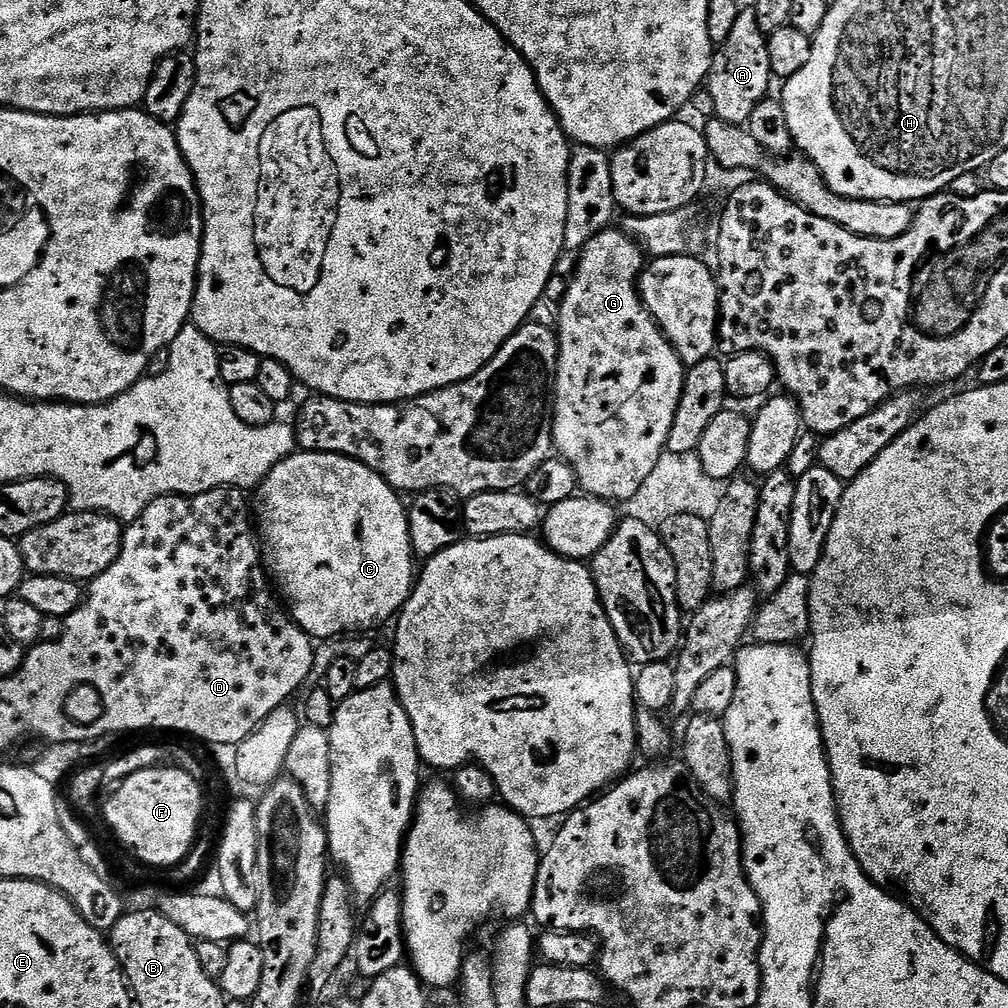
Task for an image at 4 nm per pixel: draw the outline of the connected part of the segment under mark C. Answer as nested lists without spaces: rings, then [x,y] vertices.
[[[297,450],[282,462],[278,462],[274,470],[270,470],[268,477],[255,489],[254,495],[256,495],[256,500],[254,496],[254,512],[258,517],[258,536],[262,541],[262,555],[266,571],[274,581],[279,595],[286,601],[292,619],[308,636],[320,641],[332,640],[343,632],[360,632],[363,628],[374,627],[376,623],[384,624],[388,619],[391,621],[404,607],[418,576],[418,564],[416,568],[417,561],[412,551],[412,535],[408,529],[408,508],[400,501],[403,500],[401,493],[391,488],[377,472],[370,470],[362,462],[342,458],[333,452]]]

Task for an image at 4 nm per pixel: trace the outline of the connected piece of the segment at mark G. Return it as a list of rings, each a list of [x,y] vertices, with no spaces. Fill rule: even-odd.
[[[613,226],[605,232],[600,232],[592,238],[588,245],[581,248],[578,253],[580,261],[576,264],[576,277],[568,284],[564,292],[564,300],[559,301],[558,339],[560,342],[560,361],[556,367],[556,383],[554,385],[554,411],[552,414],[552,442],[555,451],[559,453],[567,464],[574,466],[577,485],[587,495],[596,496],[600,500],[609,502],[627,502],[638,494],[638,486],[650,478],[654,466],[658,466],[658,458],[668,447],[670,426],[674,426],[674,414],[678,410],[678,402],[684,393],[684,378],[686,367],[680,356],[676,353],[675,346],[664,335],[655,317],[648,312],[643,302],[638,287],[641,272],[646,267],[646,252],[643,247],[627,231]]]

